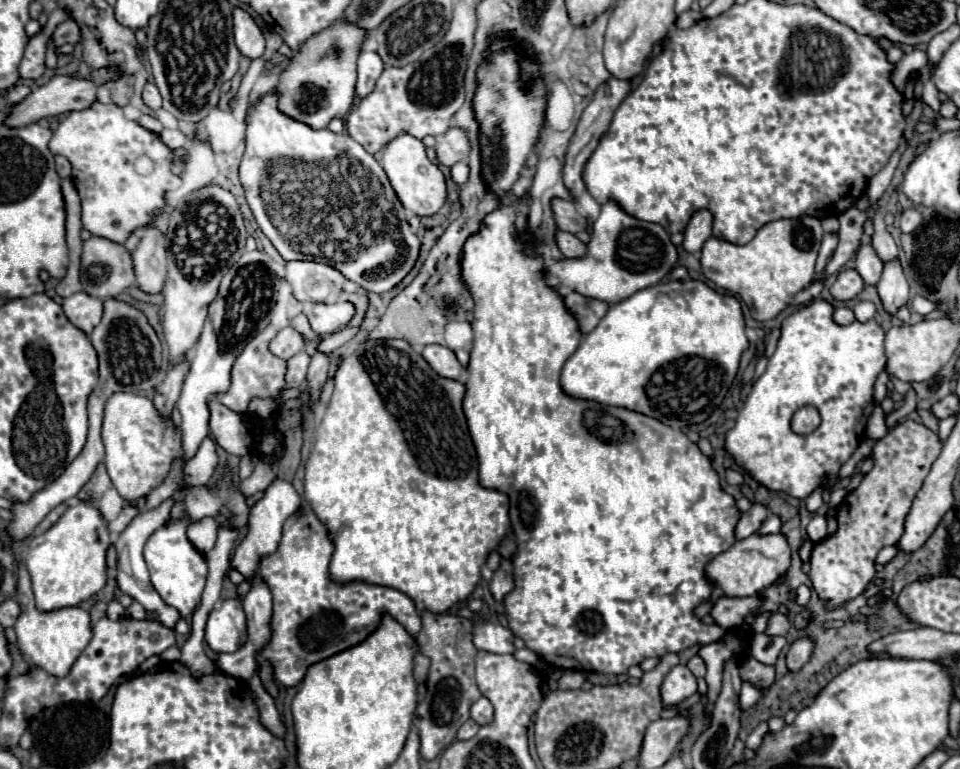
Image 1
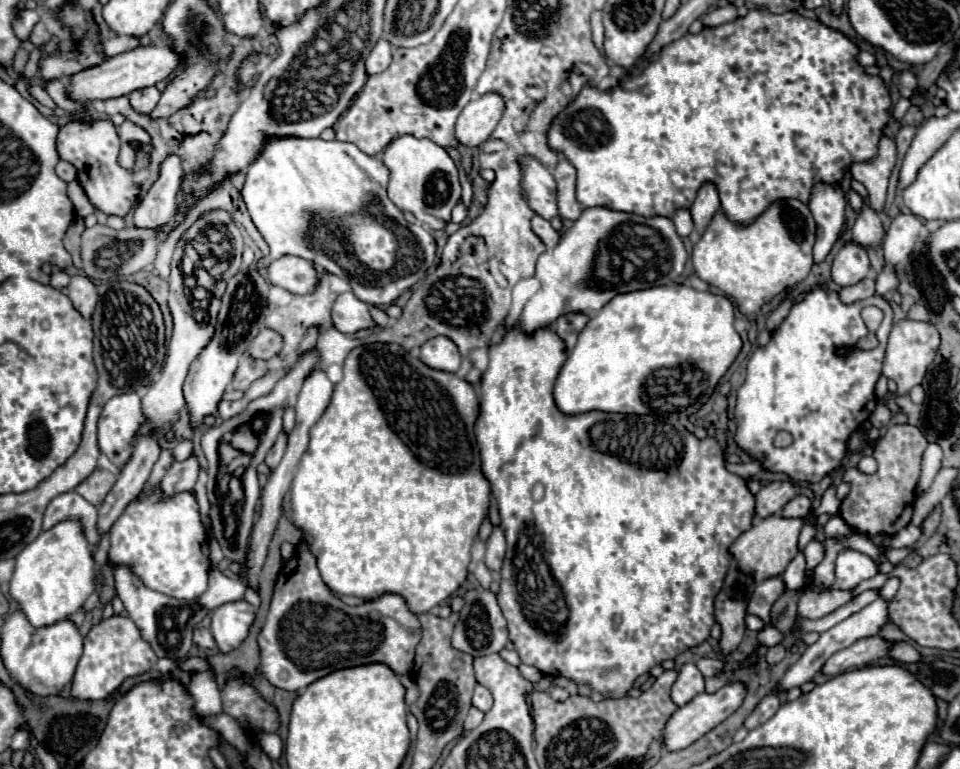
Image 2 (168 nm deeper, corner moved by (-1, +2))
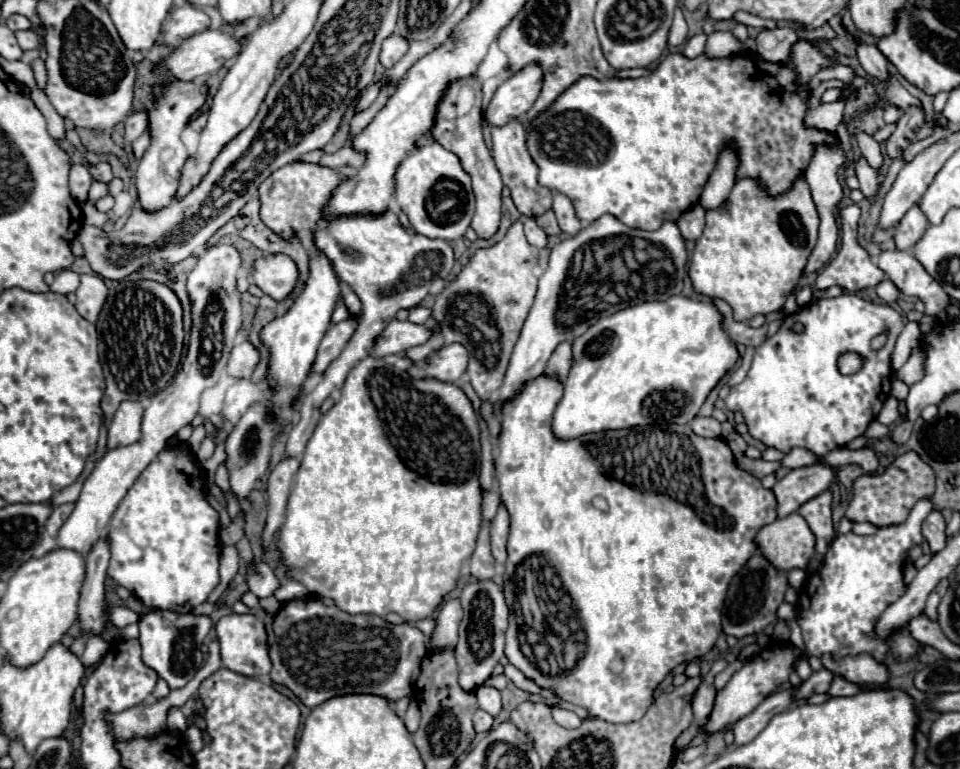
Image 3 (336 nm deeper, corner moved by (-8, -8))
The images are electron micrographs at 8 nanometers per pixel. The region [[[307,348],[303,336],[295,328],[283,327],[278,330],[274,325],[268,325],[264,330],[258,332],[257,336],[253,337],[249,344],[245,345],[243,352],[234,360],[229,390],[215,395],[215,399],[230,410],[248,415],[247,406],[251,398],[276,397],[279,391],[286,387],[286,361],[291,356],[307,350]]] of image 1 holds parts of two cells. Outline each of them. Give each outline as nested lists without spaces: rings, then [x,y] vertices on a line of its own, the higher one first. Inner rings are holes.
[[[271,324],[265,327],[264,330],[258,332],[257,336],[253,337],[249,344],[245,345],[243,352],[234,360],[229,390],[214,396],[226,408],[248,415],[247,406],[251,398],[276,397],[279,391],[286,387],[286,361],[274,356],[268,347],[269,342],[275,337],[277,330],[278,328]]]
[[[292,327],[279,328],[275,337],[269,342],[268,347],[274,356],[285,361],[308,348],[303,336]]]

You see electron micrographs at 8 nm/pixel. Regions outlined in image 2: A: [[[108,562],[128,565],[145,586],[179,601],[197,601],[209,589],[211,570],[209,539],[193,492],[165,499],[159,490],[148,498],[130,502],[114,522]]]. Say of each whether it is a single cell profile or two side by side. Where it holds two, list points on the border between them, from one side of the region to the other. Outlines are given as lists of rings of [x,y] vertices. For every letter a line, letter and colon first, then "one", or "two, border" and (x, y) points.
A: one

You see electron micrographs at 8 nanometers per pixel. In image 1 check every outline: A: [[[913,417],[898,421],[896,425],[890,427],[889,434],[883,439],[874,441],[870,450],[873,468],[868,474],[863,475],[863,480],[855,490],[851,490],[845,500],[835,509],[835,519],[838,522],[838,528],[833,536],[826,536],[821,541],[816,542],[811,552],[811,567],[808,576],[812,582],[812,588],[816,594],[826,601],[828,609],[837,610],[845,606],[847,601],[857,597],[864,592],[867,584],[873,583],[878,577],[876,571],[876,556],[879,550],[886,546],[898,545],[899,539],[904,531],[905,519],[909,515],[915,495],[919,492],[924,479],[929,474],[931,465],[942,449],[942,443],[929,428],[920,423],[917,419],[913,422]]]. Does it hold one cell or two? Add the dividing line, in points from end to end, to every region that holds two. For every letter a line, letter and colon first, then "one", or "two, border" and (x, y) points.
A: one

